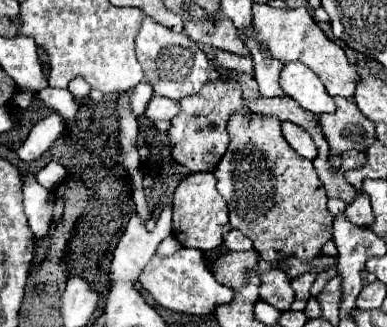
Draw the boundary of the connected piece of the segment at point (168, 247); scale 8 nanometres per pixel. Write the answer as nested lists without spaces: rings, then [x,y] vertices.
[[[167,236],[159,246],[157,246],[157,254],[159,256],[171,256],[181,248],[181,244],[175,240],[175,236]]]

